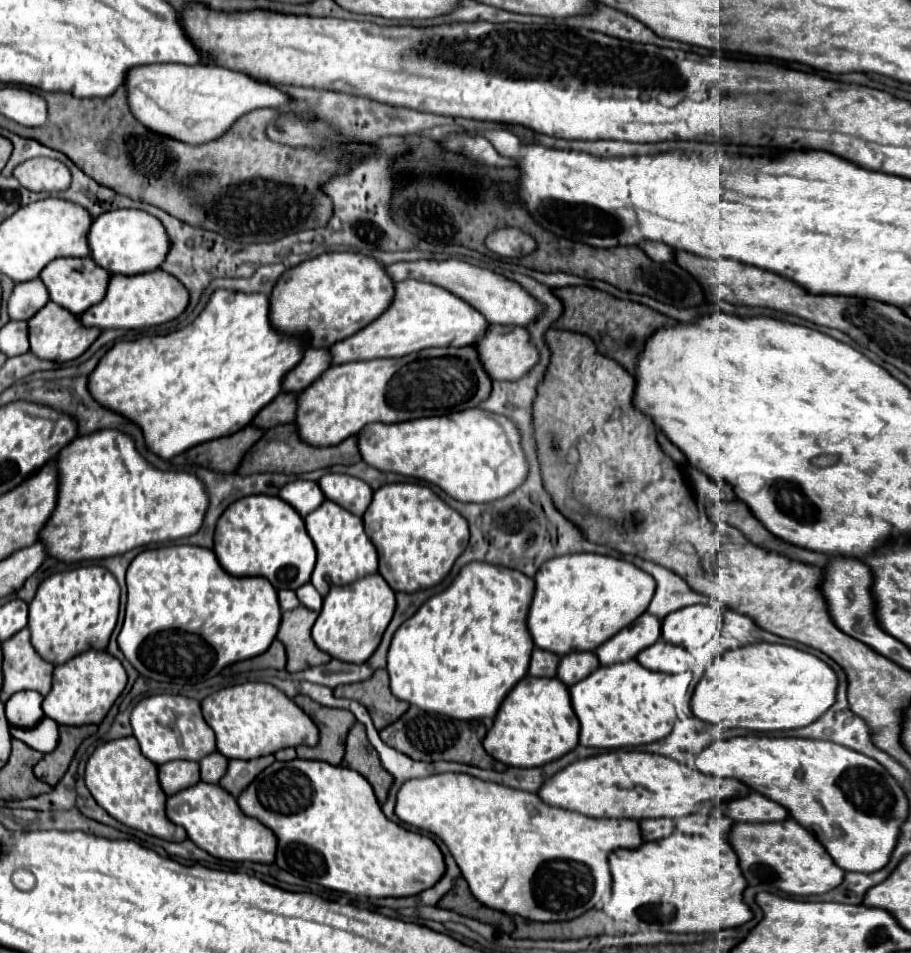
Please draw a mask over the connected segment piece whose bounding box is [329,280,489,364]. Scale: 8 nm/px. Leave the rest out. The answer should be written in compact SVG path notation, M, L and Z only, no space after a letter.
M403 280L395 284L395 294L387 312L355 336L335 342L329 348L329 356L331 364L345 364L355 360L399 358L435 346L473 346L483 336L487 324L489 322L475 308L445 288L417 280Z

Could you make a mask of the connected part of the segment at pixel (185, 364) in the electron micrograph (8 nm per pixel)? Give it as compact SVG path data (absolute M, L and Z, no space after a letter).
M217 290L211 300L207 302L205 310L199 314L199 318L195 322L191 322L189 326L185 326L183 330L177 330L177 332L171 332L167 336L153 336L153 338L141 338L141 340L133 340L133 342L117 342L97 364L97 368L89 374L89 392L91 392L91 398L93 400L99 400L99 404L105 404L107 410L115 412L115 414L121 414L125 418L129 418L133 424L137 424L143 432L143 438L145 438L145 446L147 450L151 450L153 454L157 454L159 458L163 460L169 460L181 452L185 452L187 448L193 448L197 444L203 444L203 442L209 442L213 438L219 438L219 436L229 436L231 432L237 432L239 428L245 428L253 418L255 414L267 406L279 392L281 392L281 380L283 376L295 368L295 364L301 360L305 352L305 346L303 346L303 340L297 338L297 336L285 336L285 334L279 334L271 328L269 324L269 300L265 294L241 294L241 292L231 292L231 290Z

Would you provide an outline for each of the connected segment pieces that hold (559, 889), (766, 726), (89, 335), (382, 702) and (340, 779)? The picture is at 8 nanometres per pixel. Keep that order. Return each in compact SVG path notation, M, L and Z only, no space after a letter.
M435 774L409 780L397 794L395 814L405 824L439 836L457 860L473 896L499 912L519 914L535 922L573 920L597 908L611 892L611 872L607 856L617 848L639 848L643 844L639 822L635 820L595 820L577 812L567 812L545 804L537 794L511 790L495 782L483 782L469 774Z
M749 644L727 650L707 668L691 698L693 714L719 728L775 732L815 722L835 702L837 676L817 656L785 644Z
M47 302L45 308L41 308L31 320L29 320L29 342L31 342L31 352L43 360L53 360L53 362L69 362L81 356L101 334L99 328L87 328L79 322L75 314L71 314L67 308Z
M375 670L375 674L357 684L345 684L335 688L335 696L357 700L367 708L367 712L373 718L373 724L377 730L383 730L387 724L395 722L409 704L403 700L397 700L389 690L389 674L387 670Z
M299 758L289 762L273 762L249 784L247 792L243 792L237 802L247 816L261 820L261 824L271 828L279 838L275 860L279 868L325 888L367 898L401 898L433 888L445 874L445 860L439 846L429 836L409 832L403 826L387 820L371 784L351 768Z

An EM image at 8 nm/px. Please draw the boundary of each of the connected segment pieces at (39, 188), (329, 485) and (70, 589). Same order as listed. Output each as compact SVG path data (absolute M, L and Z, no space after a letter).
M31 158L13 170L21 186L33 192L63 192L71 184L69 168L53 158Z
M325 474L319 480L319 488L327 500L341 504L341 508L347 508L355 516L363 516L373 496L369 484L347 474Z
M81 566L45 578L29 604L31 644L43 660L59 666L85 650L105 650L119 614L119 584L103 566Z

